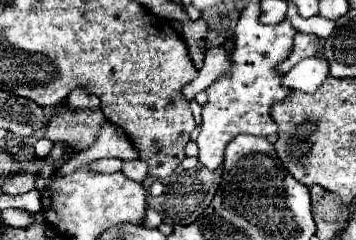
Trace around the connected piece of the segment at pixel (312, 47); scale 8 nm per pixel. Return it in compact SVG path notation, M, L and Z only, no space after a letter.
M298 33L294 37L294 47L290 53L290 59L286 63L282 63L282 67L278 67L278 71L286 73L290 71L296 63L300 63L306 57L314 57L318 53L320 47L320 37L318 35L306 35L306 33Z

